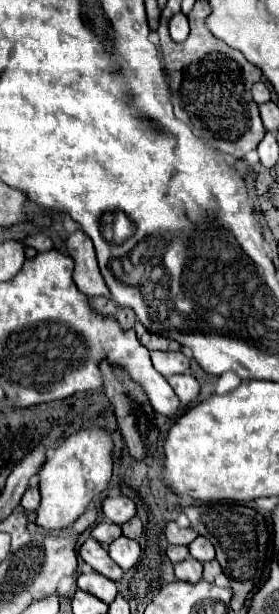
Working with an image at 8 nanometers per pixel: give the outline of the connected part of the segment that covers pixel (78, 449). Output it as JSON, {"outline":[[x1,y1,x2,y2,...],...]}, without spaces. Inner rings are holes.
{"outline":[[103,429,77,431,55,449,53,457,49,457,39,471,41,505,37,509,37,519,35,519,39,527,49,531,65,529,83,515,87,505,97,495,101,495,109,485,113,471,111,449,113,449,113,441]]}

